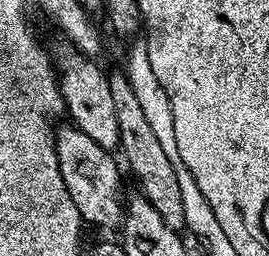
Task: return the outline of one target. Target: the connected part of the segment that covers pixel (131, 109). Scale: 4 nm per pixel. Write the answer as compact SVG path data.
M119 69L119 71L110 72L107 75L107 80L109 81L109 90L113 92L113 106L117 108L117 129L119 130L119 146L118 150L120 152L123 151L123 159L122 162L125 164L127 162L127 167L131 170L131 175L135 178L135 183L137 186L138 194L143 195L145 197L145 201L149 201L149 205L153 205L153 209L157 209L157 213L161 216L161 221L165 221L165 225L169 225L169 229L173 229L174 231L182 232L184 228L187 226L187 222L185 221L185 208L183 203L181 202L181 188L179 186L179 182L177 182L177 172L173 169L173 164L169 162L169 157L165 153L165 149L159 143L159 140L156 135L153 134L153 128L149 125L149 120L145 118L145 112L141 109L141 105L137 101L137 95L133 93L133 85L127 80L127 72L126 70Z

